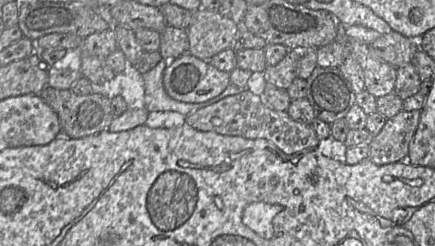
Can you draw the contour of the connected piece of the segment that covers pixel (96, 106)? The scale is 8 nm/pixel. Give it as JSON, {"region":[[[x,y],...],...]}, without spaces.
{"region":[[[47,85],[36,95],[56,112],[61,126],[61,136],[64,137],[81,138],[109,130],[109,125],[115,118],[111,108],[111,98],[101,94],[76,95],[70,89],[55,89]]]}

